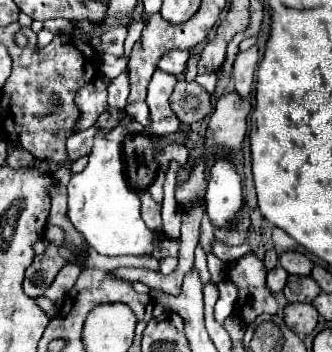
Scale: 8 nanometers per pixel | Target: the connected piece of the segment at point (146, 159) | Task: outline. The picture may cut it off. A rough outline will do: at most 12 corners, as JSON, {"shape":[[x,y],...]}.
{"shape":[[131,134],[125,140],[127,176],[135,190],[145,190],[157,176],[153,154],[167,138]]}

